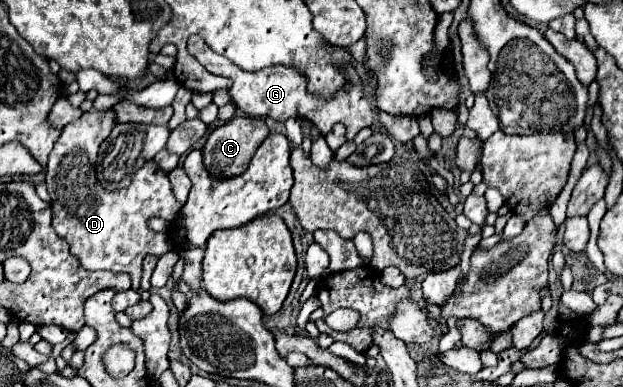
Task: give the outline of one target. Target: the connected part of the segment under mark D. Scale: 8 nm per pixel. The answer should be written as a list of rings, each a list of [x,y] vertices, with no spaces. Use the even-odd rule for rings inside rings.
[[[91,109],[85,111],[77,121],[73,121],[71,125],[63,127],[63,133],[59,137],[59,141],[55,143],[51,155],[49,155],[49,163],[47,163],[47,171],[45,171],[45,183],[47,183],[47,191],[51,195],[51,211],[53,211],[53,229],[57,231],[59,237],[67,239],[67,243],[71,245],[71,253],[81,261],[81,265],[89,271],[99,271],[99,269],[107,269],[113,273],[129,273],[131,275],[131,289],[139,289],[141,283],[141,263],[147,255],[163,255],[171,251],[171,239],[165,233],[155,233],[149,229],[149,219],[151,217],[161,217],[165,221],[175,221],[177,213],[181,211],[181,203],[175,199],[171,183],[167,179],[167,173],[155,163],[155,161],[147,161],[147,165],[143,165],[129,187],[119,189],[115,193],[107,191],[95,175],[95,159],[97,159],[97,151],[101,141],[105,141],[111,133],[111,129],[117,125],[117,115],[113,109]]]

